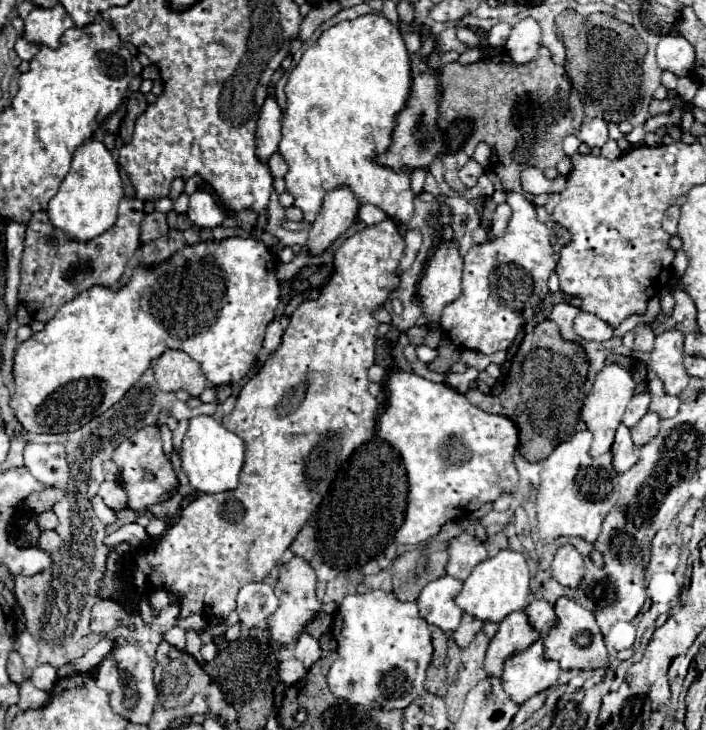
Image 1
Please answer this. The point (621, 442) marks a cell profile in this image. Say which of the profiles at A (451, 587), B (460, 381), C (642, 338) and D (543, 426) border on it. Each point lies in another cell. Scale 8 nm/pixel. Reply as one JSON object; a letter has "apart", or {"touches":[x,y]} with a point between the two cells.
{"A":"apart","B":"apart","C":"apart","D":"apart"}

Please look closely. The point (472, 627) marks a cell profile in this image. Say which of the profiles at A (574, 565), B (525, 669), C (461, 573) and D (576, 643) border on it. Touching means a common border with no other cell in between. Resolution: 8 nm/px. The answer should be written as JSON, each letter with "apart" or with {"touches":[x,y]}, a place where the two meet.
{"A":"apart","B":"apart","C":"apart","D":"apart"}

